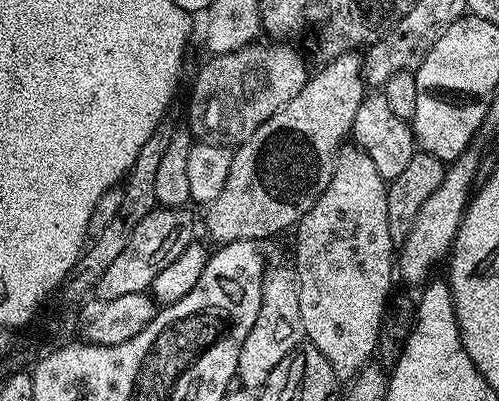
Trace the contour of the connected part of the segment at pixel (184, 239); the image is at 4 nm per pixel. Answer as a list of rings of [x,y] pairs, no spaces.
[[[156,207],[132,231],[132,239],[128,239],[128,247],[116,255],[116,260],[108,266],[108,271],[100,275],[95,283],[92,293],[97,300],[107,301],[117,299],[123,295],[136,295],[149,290],[152,279],[164,271],[195,240],[194,217],[189,208],[163,209]]]

